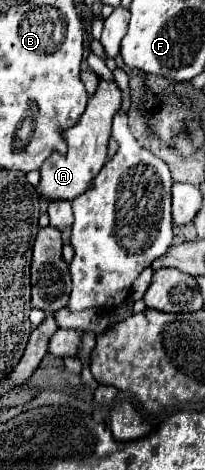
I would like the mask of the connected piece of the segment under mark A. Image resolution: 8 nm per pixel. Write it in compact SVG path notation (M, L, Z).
M101 79L97 85L95 95L89 97L87 109L85 113L79 117L79 121L67 129L63 129L61 137L67 143L67 153L61 155L51 153L51 157L43 163L41 167L41 181L37 185L39 195L47 197L47 199L75 199L79 193L83 193L83 189L87 189L91 177L95 177L95 173L99 173L99 169L105 165L107 159L107 141L111 137L111 123L115 113L121 109L123 97L121 97L121 89L117 85L117 81L105 81Z

